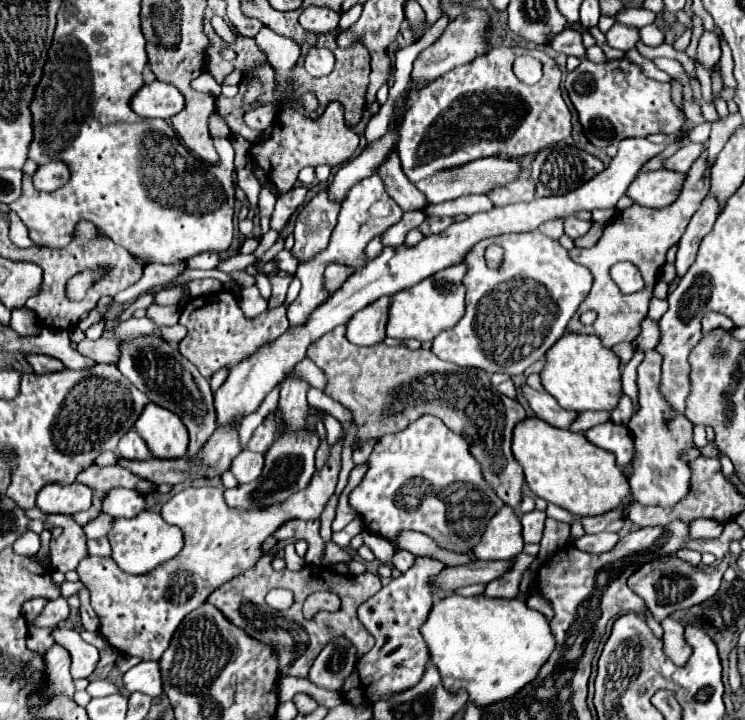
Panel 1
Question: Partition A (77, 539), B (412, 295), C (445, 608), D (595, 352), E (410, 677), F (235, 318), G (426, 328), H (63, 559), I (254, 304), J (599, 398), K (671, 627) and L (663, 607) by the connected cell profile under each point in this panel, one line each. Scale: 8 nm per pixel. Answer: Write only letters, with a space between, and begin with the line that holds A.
A H
B G
C
D J
E
F
I
K
L

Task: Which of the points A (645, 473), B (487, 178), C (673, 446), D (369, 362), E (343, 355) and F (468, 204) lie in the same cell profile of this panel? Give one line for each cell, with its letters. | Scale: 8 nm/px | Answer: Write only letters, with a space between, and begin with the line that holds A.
A C
B
D E
F

